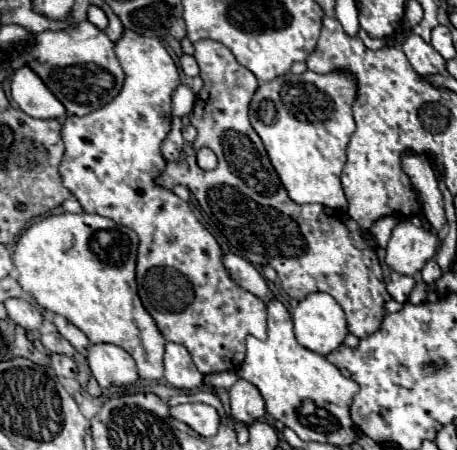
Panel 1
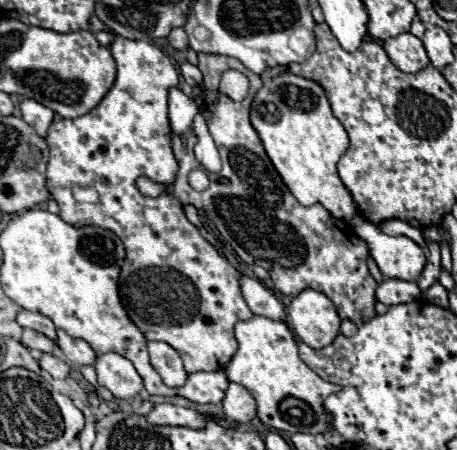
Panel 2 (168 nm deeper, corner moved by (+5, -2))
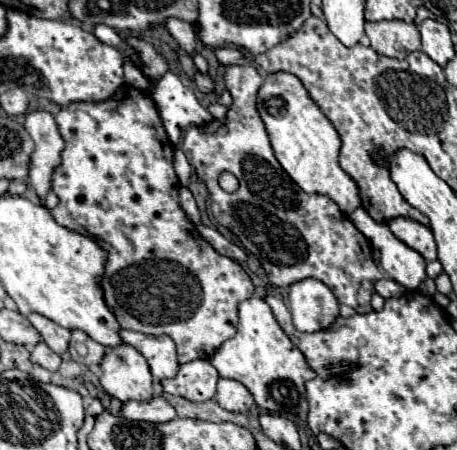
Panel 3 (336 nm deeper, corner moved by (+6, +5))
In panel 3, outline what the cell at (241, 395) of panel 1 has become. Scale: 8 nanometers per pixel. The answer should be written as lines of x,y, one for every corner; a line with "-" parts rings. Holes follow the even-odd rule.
220,379
218,381
216,401
222,409
232,411
232,413
248,413
250,407
254,405
254,397
250,395
250,391
234,379

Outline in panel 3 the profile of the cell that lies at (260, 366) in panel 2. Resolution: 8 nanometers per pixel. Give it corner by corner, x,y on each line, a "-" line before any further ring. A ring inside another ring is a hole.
250,297
242,301
238,307
238,315
240,321
236,335
216,349
216,353
210,357
210,363
218,369
220,377
240,381
252,393
256,405
262,411
296,415
298,419
306,421
306,381
314,377
314,371
310,369
310,365
306,365
306,357
282,331
264,299

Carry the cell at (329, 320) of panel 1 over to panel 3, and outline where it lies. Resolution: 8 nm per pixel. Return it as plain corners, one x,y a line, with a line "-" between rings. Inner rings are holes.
304,279
290,287
290,313
294,327
304,333
316,333
338,319
338,301
334,293
318,279

